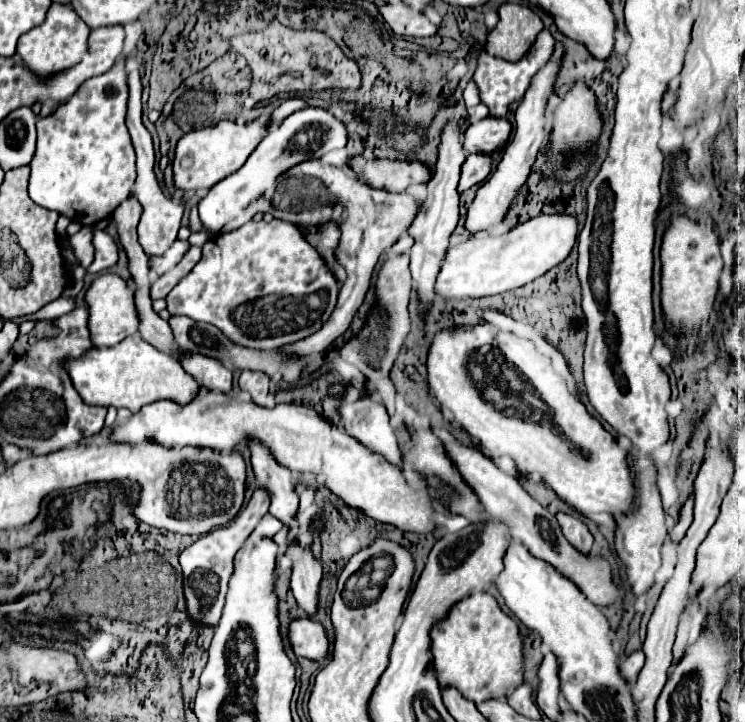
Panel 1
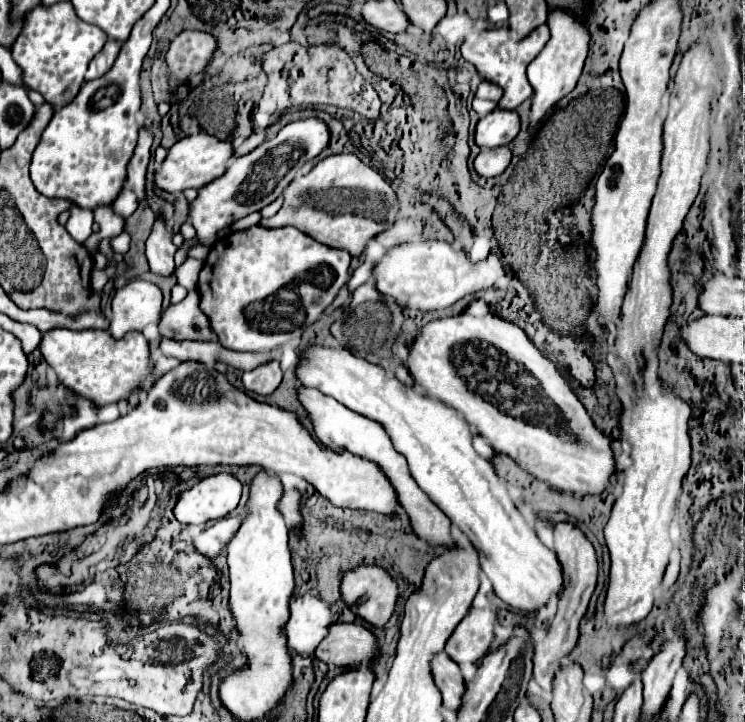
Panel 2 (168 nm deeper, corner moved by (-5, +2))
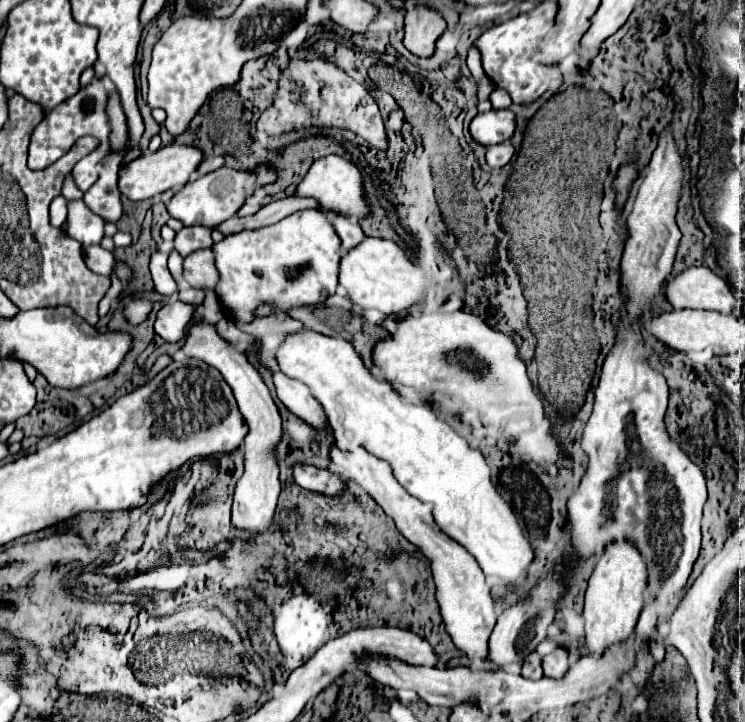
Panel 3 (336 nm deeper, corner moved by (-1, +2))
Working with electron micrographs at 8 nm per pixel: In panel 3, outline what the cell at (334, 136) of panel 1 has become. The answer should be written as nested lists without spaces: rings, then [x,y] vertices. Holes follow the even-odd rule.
[[[261,166],[253,172],[241,172],[241,170],[231,170],[231,168],[219,168],[211,174],[205,174],[193,182],[187,182],[181,190],[175,192],[175,196],[167,202],[167,212],[171,218],[181,220],[185,226],[215,226],[233,216],[241,206],[247,196],[251,196],[257,188],[265,184],[273,184],[277,180],[275,172],[269,166]]]

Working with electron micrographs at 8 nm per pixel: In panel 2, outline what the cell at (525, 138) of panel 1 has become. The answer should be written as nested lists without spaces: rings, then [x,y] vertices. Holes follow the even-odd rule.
[[[551,10],[547,18],[547,26],[551,30],[551,40],[527,68],[527,78],[529,84],[533,86],[533,104],[531,104],[531,122],[529,122],[529,128],[533,132],[547,120],[547,116],[551,116],[559,100],[565,98],[575,88],[583,70],[583,62],[587,58],[587,44],[589,44],[587,26],[565,10]]]

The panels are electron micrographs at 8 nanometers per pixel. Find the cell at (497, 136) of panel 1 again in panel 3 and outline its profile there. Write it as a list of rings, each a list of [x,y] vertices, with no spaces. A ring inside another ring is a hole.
[[[489,110],[471,120],[471,136],[481,146],[505,142],[515,132],[515,114],[511,110]]]

